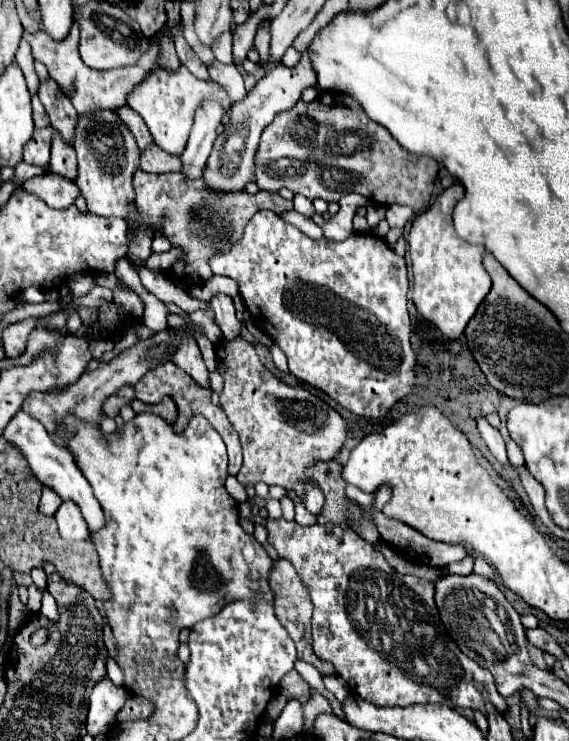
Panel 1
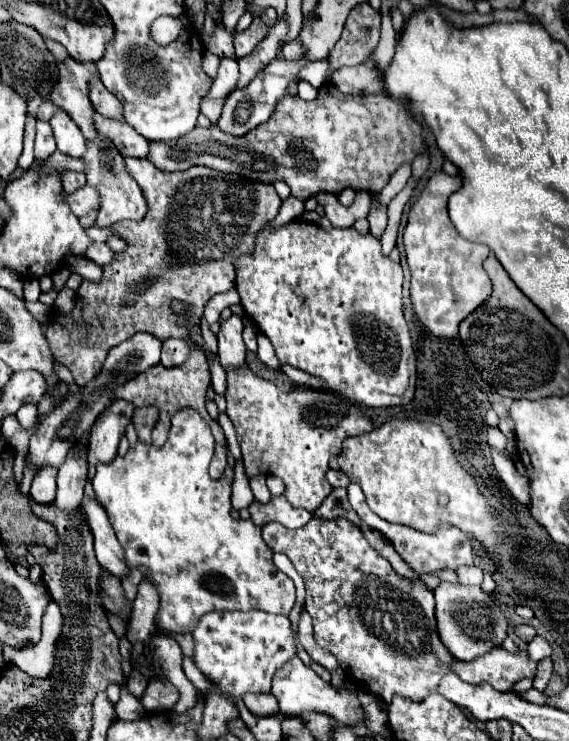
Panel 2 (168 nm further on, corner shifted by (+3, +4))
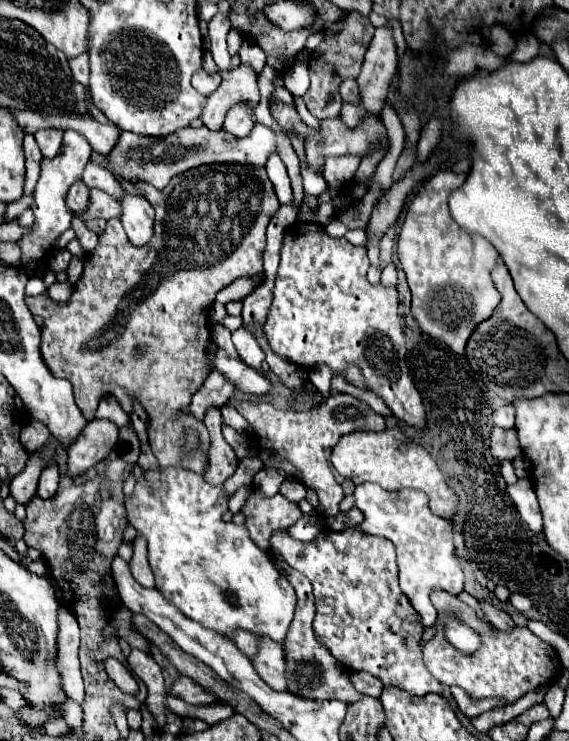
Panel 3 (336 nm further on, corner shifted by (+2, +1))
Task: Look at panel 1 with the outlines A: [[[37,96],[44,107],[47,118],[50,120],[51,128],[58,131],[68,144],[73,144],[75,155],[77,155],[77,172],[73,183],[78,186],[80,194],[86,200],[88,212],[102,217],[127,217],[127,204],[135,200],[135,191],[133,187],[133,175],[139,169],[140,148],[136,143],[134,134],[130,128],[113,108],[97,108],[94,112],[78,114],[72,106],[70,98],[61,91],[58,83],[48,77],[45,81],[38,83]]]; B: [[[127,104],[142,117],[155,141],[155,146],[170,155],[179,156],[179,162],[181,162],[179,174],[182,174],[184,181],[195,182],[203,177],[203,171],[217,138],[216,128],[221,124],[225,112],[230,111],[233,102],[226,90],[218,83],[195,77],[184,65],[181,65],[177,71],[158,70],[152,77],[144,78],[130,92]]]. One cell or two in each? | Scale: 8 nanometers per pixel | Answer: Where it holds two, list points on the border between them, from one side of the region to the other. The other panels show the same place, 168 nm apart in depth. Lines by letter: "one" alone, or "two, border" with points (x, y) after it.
A: two, border (79, 114), (74, 123), (73, 143)
B: two, border (225, 111), (213, 99), (205, 99), (195, 110), (193, 124), (186, 144), (178, 155)

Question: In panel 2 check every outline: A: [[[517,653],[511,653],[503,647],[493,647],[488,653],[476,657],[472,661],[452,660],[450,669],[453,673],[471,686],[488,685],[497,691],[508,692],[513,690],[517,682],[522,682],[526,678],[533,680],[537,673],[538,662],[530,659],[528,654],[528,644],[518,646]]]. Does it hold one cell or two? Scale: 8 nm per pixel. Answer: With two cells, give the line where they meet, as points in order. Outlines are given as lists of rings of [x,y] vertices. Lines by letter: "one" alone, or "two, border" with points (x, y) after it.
A: one

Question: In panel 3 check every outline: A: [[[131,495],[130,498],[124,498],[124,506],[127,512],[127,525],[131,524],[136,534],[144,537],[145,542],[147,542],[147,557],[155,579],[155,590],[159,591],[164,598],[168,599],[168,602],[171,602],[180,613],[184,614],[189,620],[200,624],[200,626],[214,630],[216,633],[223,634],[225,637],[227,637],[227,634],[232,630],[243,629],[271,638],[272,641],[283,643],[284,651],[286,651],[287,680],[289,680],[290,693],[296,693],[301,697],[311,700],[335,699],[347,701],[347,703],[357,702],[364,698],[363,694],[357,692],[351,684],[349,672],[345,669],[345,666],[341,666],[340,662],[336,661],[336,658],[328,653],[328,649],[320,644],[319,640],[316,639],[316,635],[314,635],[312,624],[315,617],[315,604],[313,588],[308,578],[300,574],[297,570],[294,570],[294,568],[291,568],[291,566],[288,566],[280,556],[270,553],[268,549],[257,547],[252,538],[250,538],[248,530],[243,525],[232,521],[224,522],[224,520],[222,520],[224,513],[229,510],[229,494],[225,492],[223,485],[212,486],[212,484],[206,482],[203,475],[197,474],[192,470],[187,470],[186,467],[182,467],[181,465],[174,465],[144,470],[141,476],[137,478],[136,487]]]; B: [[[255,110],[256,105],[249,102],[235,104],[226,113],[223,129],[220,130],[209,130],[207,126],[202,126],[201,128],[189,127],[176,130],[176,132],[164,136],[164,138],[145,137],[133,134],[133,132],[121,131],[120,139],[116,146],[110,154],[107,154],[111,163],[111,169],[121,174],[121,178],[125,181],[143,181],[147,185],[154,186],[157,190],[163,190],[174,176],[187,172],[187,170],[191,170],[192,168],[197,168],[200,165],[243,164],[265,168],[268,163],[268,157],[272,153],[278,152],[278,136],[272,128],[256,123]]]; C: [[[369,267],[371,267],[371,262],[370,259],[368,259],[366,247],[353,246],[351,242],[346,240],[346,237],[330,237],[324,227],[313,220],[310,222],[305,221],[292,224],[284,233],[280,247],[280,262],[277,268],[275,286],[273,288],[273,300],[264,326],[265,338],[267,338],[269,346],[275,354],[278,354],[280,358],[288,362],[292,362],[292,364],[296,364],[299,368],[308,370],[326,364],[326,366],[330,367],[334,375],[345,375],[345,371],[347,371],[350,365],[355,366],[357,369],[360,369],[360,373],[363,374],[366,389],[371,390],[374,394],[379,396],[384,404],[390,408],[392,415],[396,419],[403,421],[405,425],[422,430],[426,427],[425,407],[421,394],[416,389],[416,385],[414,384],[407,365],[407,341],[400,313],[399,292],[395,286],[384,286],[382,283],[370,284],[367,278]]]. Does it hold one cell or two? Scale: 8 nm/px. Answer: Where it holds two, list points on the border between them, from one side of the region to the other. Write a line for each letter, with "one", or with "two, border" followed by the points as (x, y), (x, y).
A: two, border (271, 553), (270, 559), (272, 564), (289, 581), (296, 597), (293, 616), (283, 642)
B: two, border (257, 123), (243, 137), (222, 129)
C: one

